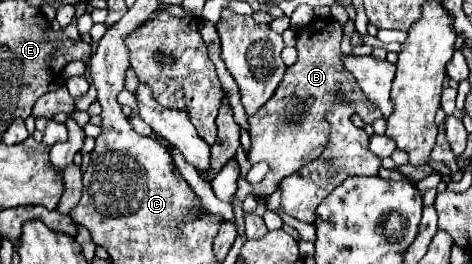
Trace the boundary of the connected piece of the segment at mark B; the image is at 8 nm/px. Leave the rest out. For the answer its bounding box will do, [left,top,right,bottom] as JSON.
[238,18,382,200]

